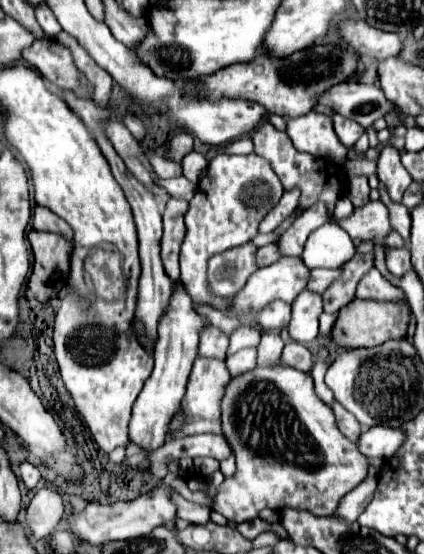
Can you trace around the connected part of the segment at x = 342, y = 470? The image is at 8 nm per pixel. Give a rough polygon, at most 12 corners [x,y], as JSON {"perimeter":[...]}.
{"perimeter":[[308,372],[230,380],[234,478],[208,492],[236,524],[282,504],[336,512],[368,460]]}

